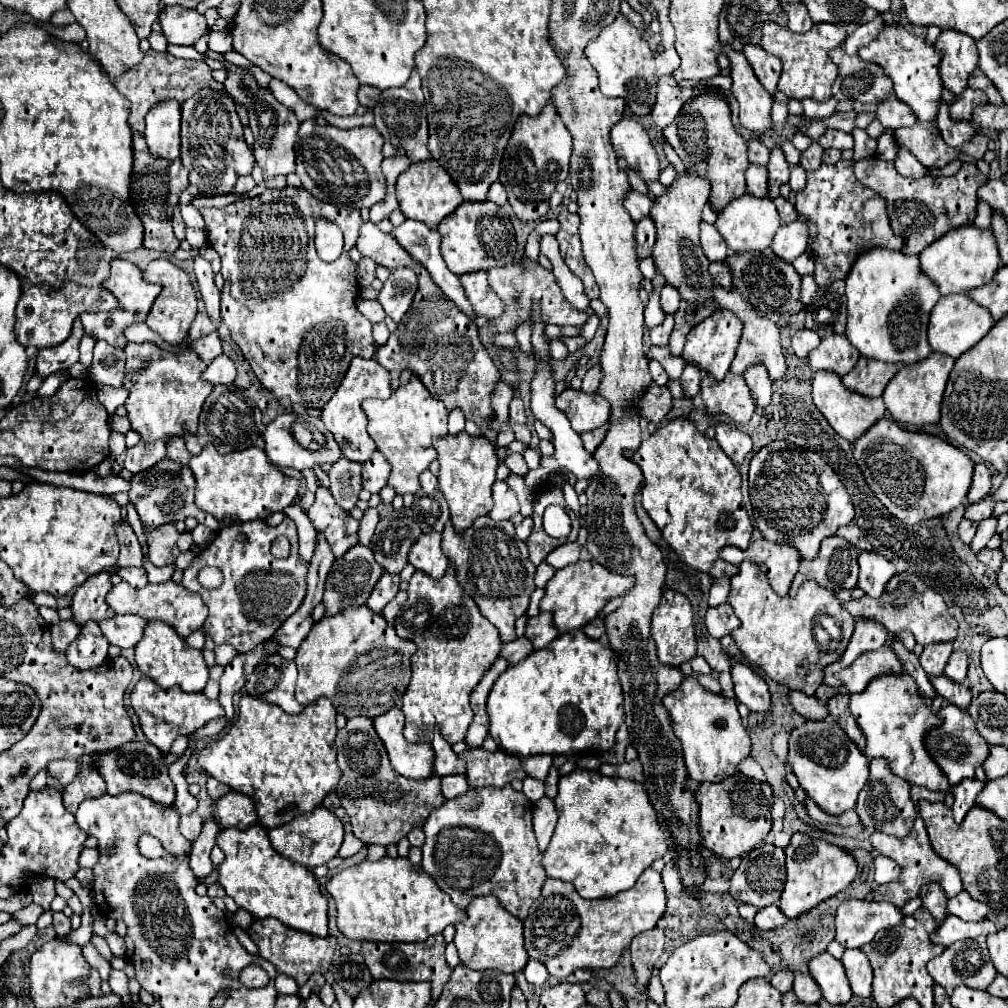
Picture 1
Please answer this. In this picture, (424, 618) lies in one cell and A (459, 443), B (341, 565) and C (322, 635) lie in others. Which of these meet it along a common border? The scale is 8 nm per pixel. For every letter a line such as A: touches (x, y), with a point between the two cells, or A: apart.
A: apart
B: apart
C: touches (410, 660)

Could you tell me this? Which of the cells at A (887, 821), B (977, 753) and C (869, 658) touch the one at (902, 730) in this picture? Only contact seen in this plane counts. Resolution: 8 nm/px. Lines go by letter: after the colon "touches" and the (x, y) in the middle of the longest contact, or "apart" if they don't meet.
A: touches (892, 769)
B: touches (931, 757)
C: touches (873, 678)

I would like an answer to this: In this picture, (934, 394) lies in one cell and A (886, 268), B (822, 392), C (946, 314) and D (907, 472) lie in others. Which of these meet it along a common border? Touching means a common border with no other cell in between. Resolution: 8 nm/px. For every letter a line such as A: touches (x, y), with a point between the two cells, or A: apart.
A: touches (918, 360)
B: touches (885, 405)
C: touches (944, 353)
D: touches (895, 420)

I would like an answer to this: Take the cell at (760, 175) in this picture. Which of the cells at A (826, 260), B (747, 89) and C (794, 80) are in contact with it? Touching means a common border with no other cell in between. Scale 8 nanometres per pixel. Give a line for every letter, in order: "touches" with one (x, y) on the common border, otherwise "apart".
A: apart
B: apart
C: apart

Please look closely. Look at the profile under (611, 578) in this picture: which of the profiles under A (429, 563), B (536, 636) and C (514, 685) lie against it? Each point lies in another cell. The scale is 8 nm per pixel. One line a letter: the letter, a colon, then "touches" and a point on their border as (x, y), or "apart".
A: apart
B: touches (553, 619)
C: touches (570, 631)

